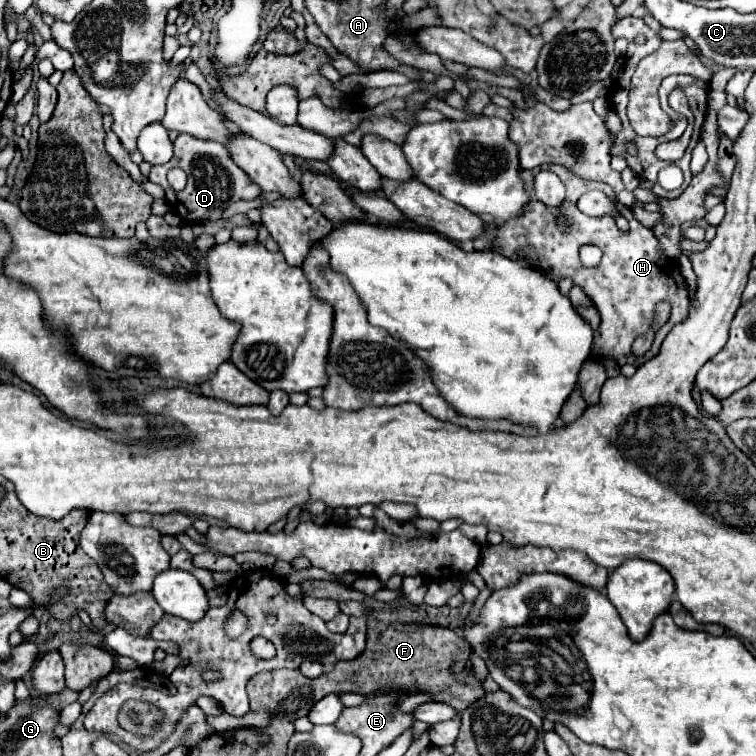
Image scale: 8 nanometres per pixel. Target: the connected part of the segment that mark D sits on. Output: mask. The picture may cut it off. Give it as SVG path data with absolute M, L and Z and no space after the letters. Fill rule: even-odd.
M179 134L177 140L173 142L173 146L175 146L173 158L167 164L153 166L149 180L159 184L165 190L165 198L169 200L171 208L189 224L199 222L199 220L219 220L221 212L229 206L229 202L255 200L261 194L259 186L255 186L255 182L239 166L235 166L235 162L229 158L229 152L223 144L211 142L211 140L201 140L191 134ZM175 166L179 166L187 172L187 186L181 192L175 192L167 184L167 178L165 178L167 170L175 168Z

